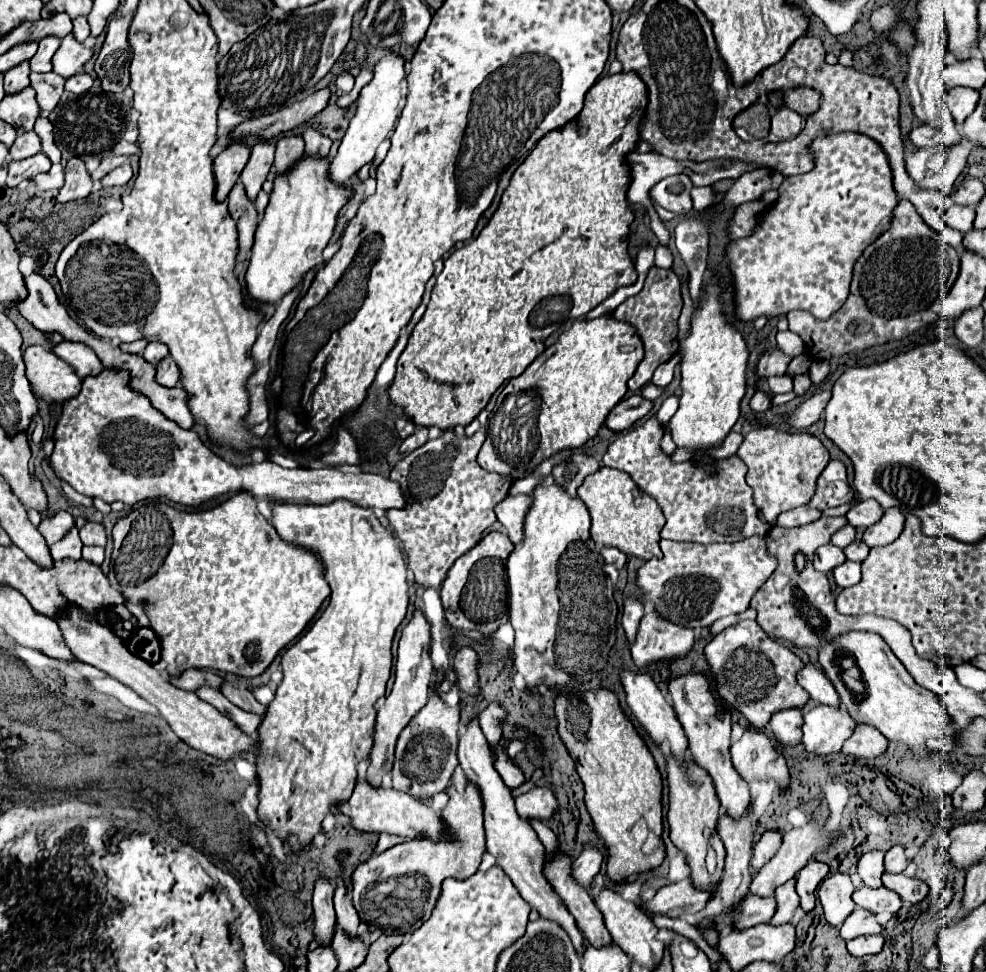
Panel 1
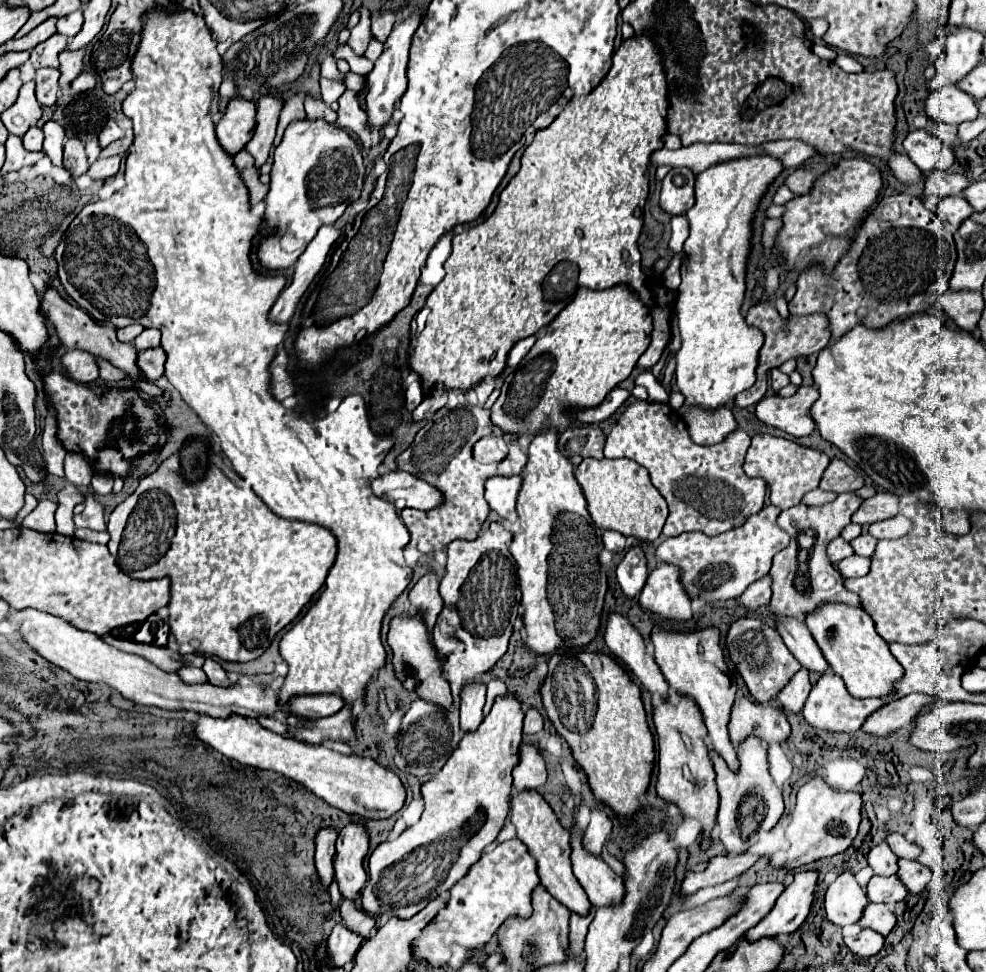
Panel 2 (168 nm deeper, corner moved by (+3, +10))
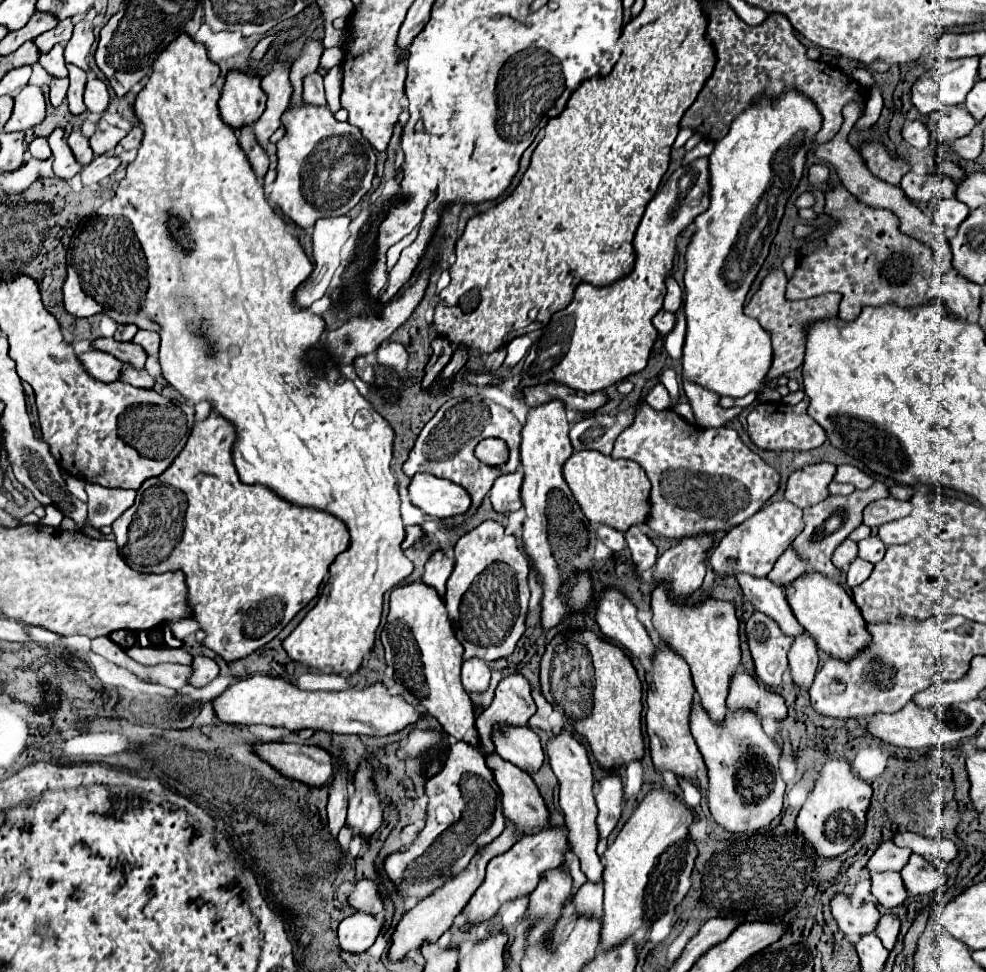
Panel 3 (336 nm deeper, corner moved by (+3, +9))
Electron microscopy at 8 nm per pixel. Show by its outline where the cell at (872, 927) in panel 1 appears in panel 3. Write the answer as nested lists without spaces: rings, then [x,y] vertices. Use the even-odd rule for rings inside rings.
[[[884,913],[880,917],[880,921],[876,923],[876,937],[882,941],[882,945],[890,951],[896,943],[896,937],[898,937],[898,931],[900,931],[900,919],[898,915],[894,913]]]

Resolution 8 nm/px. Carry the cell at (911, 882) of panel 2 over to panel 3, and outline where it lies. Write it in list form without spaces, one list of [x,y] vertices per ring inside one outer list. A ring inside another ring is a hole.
[[[912,855],[906,867],[900,871],[900,875],[910,895],[932,893],[946,881],[946,875],[920,855]]]

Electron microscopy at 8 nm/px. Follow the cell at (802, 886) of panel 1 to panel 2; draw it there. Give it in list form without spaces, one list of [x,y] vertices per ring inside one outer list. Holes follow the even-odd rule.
[[[816,872],[796,874],[794,882],[786,886],[774,908],[762,918],[762,922],[752,926],[744,934],[744,938],[748,942],[756,942],[762,936],[776,938],[780,934],[792,934],[806,920],[810,912],[816,878],[818,878]]]

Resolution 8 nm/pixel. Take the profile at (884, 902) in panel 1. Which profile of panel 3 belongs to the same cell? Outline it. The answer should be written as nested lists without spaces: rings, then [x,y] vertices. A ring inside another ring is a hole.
[[[874,873],[872,875],[872,895],[878,905],[884,909],[892,909],[908,897],[906,887],[902,883],[900,873]]]

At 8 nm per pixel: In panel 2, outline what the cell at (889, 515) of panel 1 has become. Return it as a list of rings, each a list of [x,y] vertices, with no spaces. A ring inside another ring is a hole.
[[[898,514],[896,518],[888,518],[888,520],[882,520],[882,522],[874,522],[868,530],[874,538],[902,538],[904,534],[908,534],[908,530],[912,528],[912,522]]]

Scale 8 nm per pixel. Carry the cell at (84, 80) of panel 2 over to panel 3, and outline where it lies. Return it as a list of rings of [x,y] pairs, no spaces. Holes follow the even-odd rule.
[[[88,79],[86,81],[86,89],[84,89],[84,103],[88,107],[88,111],[92,113],[104,113],[104,109],[108,107],[108,89],[104,85],[104,81],[100,79]]]

